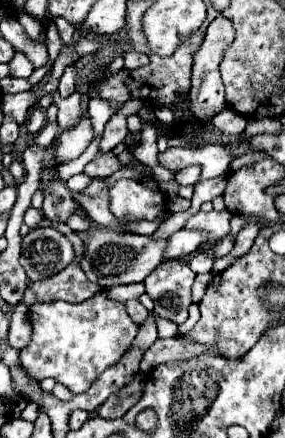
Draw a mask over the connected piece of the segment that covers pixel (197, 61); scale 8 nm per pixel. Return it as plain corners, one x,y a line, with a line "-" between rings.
218,16
206,30
206,36
204,36
204,42
202,46
196,50
194,54
194,66
192,66
192,88
190,88
190,112
194,116
198,116
200,120
208,122
214,114
218,114
226,100
224,100
224,84
220,80
220,72
218,72
218,66
220,66
220,60
226,52
226,48
232,44
234,40
234,26
228,18
224,16

